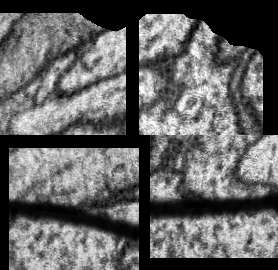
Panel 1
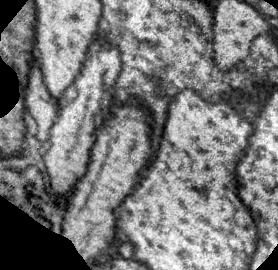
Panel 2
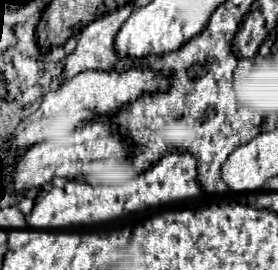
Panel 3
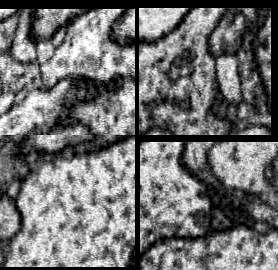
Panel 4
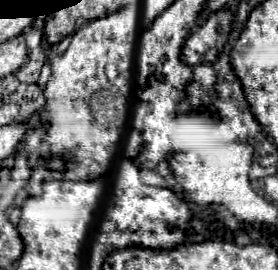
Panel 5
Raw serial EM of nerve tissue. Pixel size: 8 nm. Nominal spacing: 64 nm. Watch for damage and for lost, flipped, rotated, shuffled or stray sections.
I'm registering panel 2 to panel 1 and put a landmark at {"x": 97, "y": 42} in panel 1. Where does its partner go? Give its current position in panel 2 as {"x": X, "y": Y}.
{"x": 40, "y": 52}

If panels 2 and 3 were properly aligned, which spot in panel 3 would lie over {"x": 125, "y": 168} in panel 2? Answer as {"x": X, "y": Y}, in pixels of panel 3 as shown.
{"x": 95, "y": 162}

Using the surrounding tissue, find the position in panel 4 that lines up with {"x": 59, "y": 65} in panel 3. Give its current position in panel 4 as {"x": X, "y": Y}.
{"x": 46, "y": 61}

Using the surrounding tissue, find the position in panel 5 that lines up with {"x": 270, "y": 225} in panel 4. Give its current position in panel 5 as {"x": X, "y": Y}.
{"x": 250, "y": 233}

